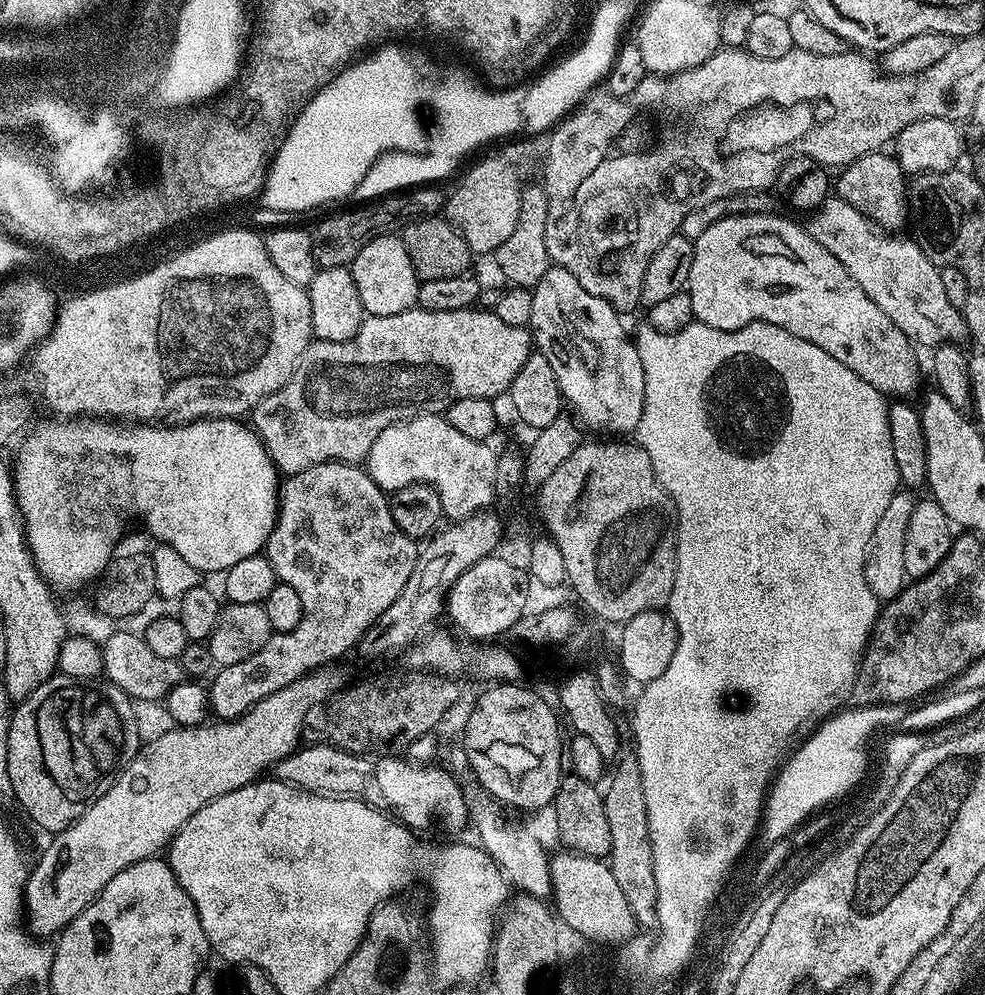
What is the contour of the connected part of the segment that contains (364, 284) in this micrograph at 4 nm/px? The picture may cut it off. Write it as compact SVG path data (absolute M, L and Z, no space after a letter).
M385 234L366 242L366 246L358 250L358 258L352 260L350 271L354 286L358 286L358 298L367 315L402 314L408 308L417 307L421 279L399 235Z

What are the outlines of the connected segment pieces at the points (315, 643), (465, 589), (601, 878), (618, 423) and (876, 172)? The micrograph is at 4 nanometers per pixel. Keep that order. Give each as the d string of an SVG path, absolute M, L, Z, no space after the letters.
M331 460L315 464L298 474L287 477L280 489L280 507L276 513L276 525L266 545L266 555L279 583L294 586L298 602L302 602L302 618L298 626L289 632L277 632L250 658L242 662L223 665L220 672L211 677L208 688L210 712L217 721L237 720L249 712L262 698L290 686L298 678L323 669L331 660L344 656L359 645L378 618L386 613L391 602L402 591L413 573L420 548L394 522L392 505L384 489L379 488L360 464L343 464Z
M500 554L482 558L470 566L447 591L446 616L452 619L451 627L472 642L486 642L491 638L500 638L496 636L503 632L511 633L514 624L529 611L528 584L530 580L523 567L515 568Z
M560 850L557 856L555 853L549 859L548 865L552 879L551 903L577 937L585 936L596 944L627 945L637 935L635 915L627 904L617 879L603 859Z
M549 266L546 274L542 274L542 278L536 284L535 288L531 289L533 296L533 309L530 313L529 325L532 333L532 339L535 347L546 358L546 362L550 362L550 367L554 370L554 378L558 378L558 386L560 393L564 396L564 403L570 409L571 415L574 417L575 423L581 429L589 428L592 432L612 432L608 434L624 434L620 432L635 433L638 422L642 416L644 409L644 398L646 394L646 384L644 375L642 374L642 358L638 358L638 350L636 349L635 339L624 329L621 313L610 306L610 302L606 302L602 298L598 298L594 294L590 294L590 290L586 290L586 286L582 286L582 282L578 282L578 278L574 278L574 274L570 274L570 270Z
M887 151L867 152L853 160L851 164L843 165L840 177L835 177L834 192L841 196L854 210L867 216L881 230L900 230L910 220L910 184L906 173L896 161L895 155Z

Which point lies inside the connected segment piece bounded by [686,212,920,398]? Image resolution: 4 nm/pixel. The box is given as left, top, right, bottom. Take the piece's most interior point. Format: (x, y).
(747, 267)

